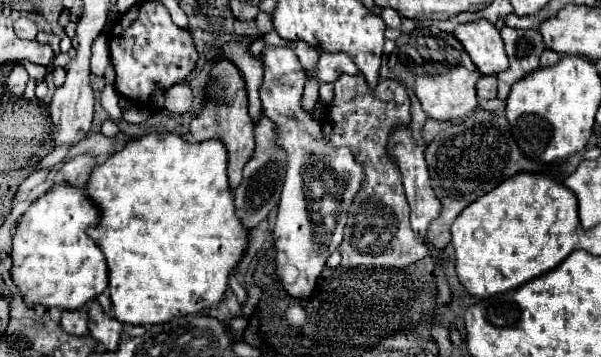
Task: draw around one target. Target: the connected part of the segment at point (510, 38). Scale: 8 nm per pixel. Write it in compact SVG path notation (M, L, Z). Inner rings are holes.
M502 27L502 39L510 57L508 71L498 73L498 97L506 99L510 87L540 67L540 55L546 49L538 29Z

